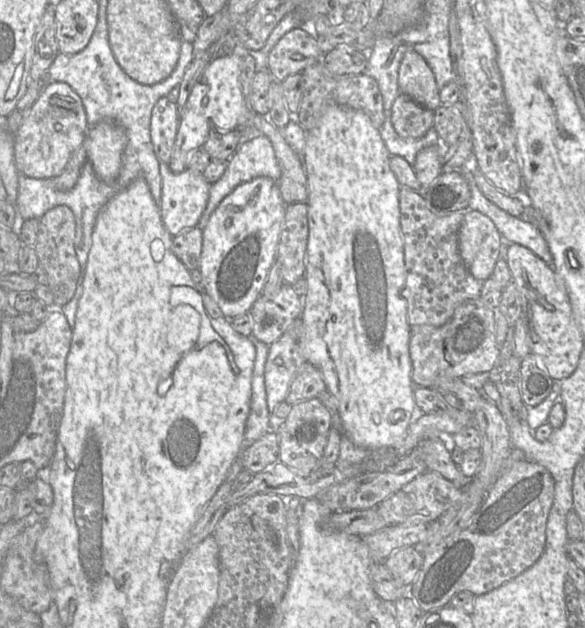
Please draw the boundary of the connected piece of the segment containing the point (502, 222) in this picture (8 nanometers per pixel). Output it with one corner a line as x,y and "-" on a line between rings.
469,178
471,198
469,210
476,210
489,217
507,243
524,246
553,267
553,256
540,230
520,218
514,217
489,201

